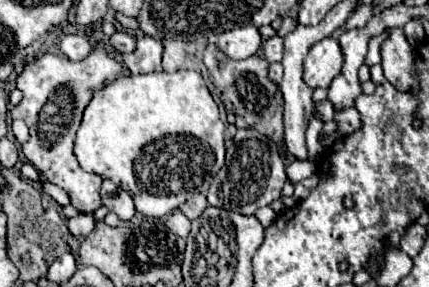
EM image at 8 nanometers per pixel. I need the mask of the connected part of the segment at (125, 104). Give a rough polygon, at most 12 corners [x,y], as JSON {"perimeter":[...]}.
{"perimeter":[[197,71],[121,75],[85,107],[83,171],[161,219],[225,163]]}

